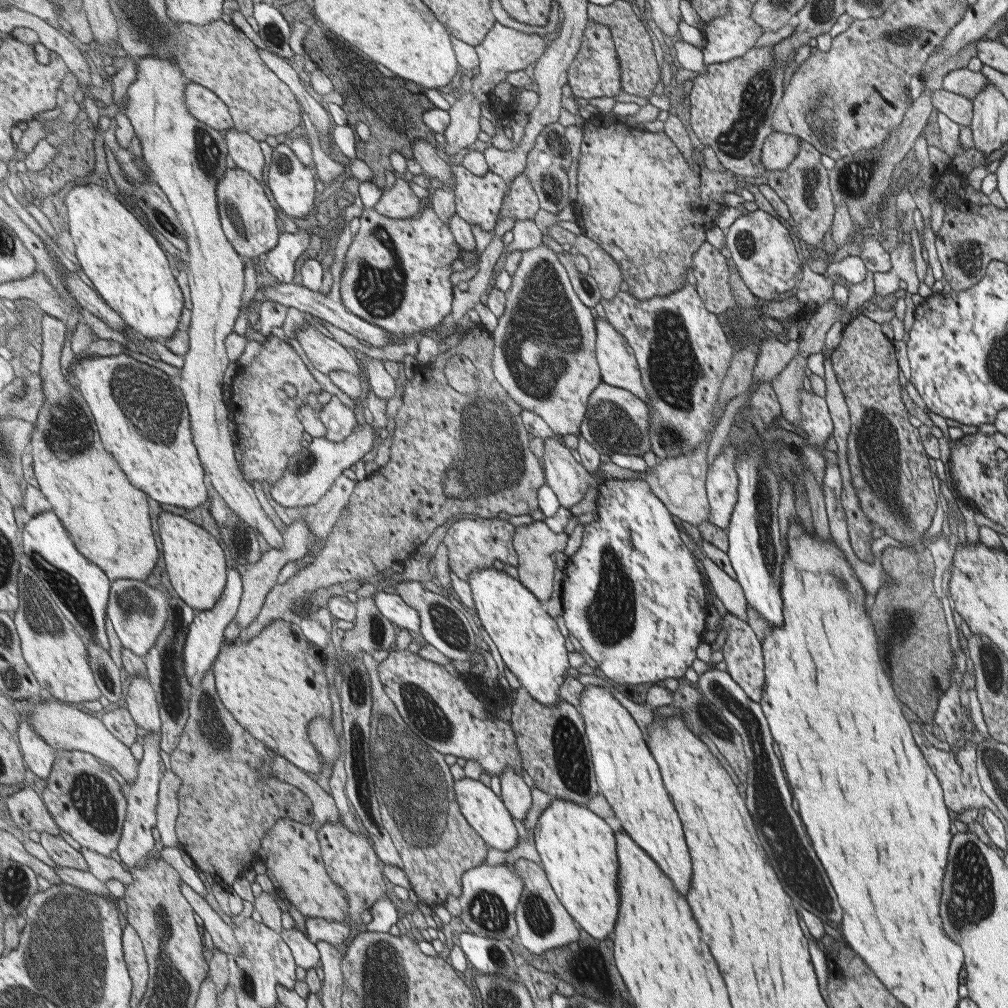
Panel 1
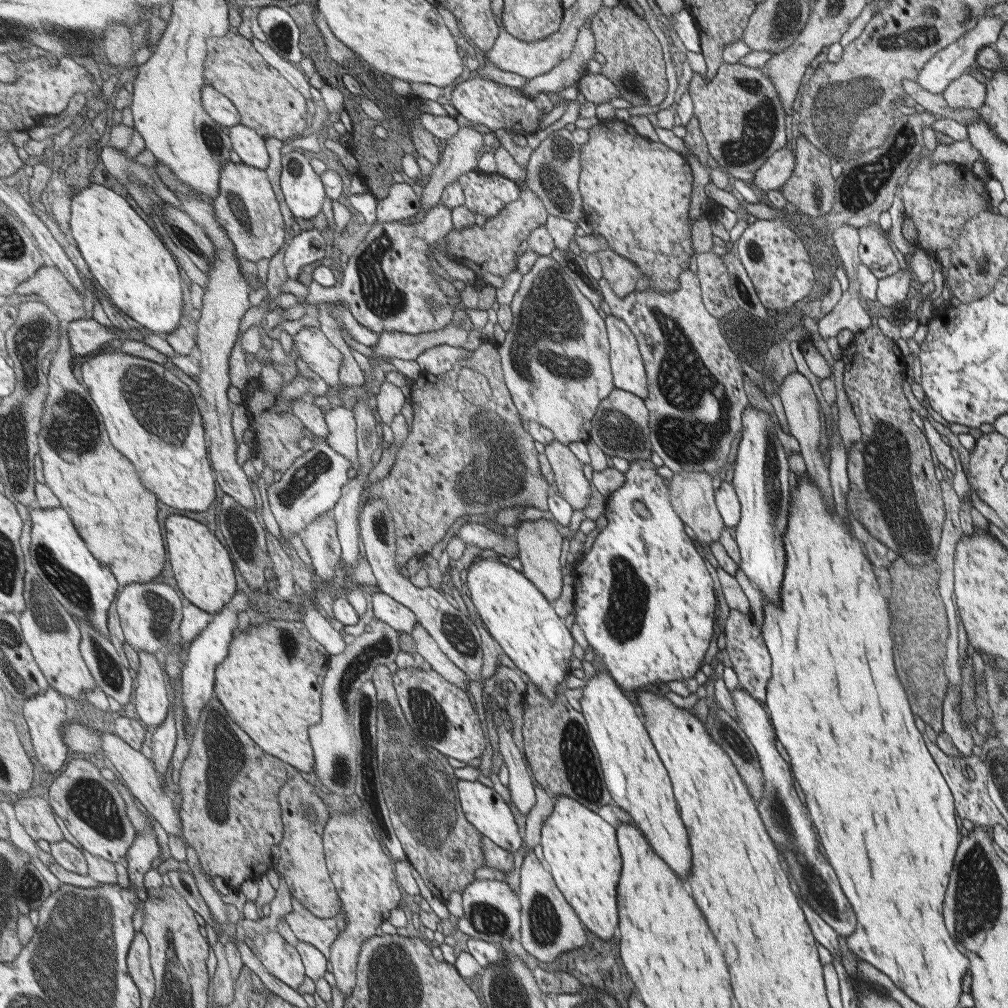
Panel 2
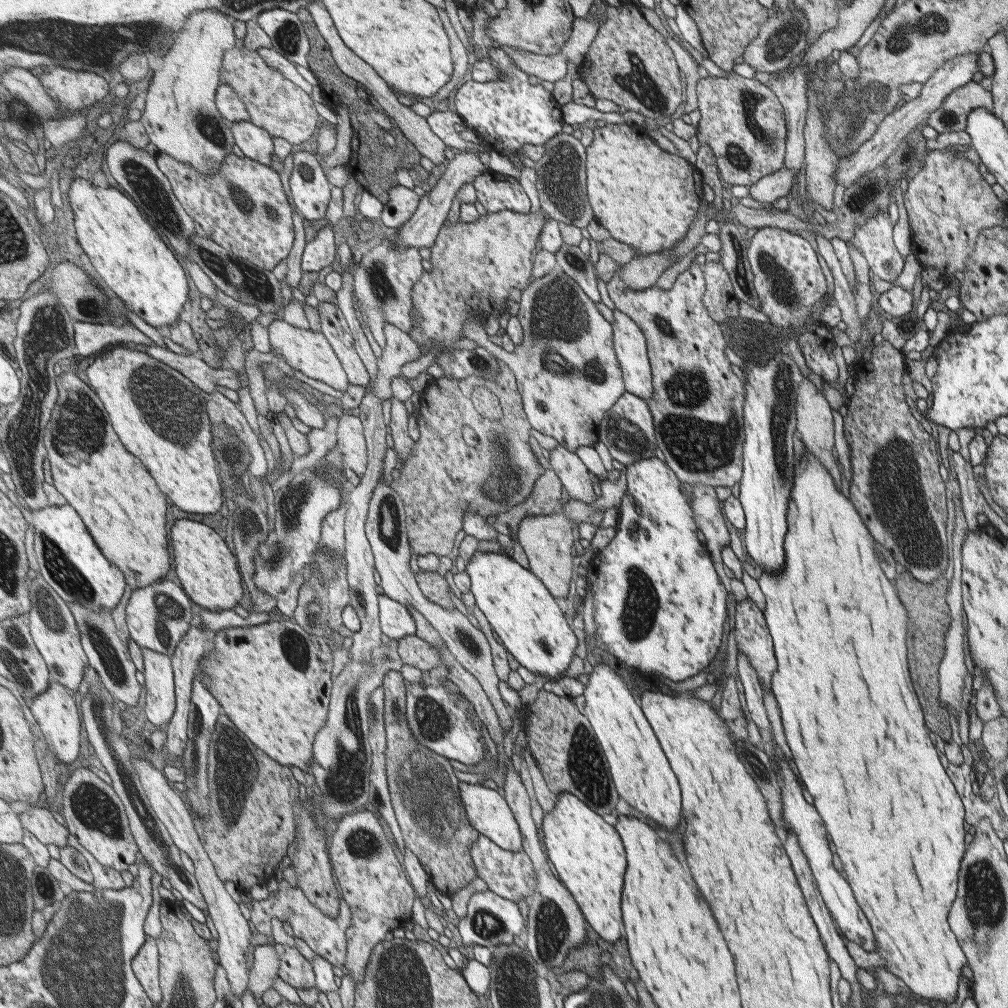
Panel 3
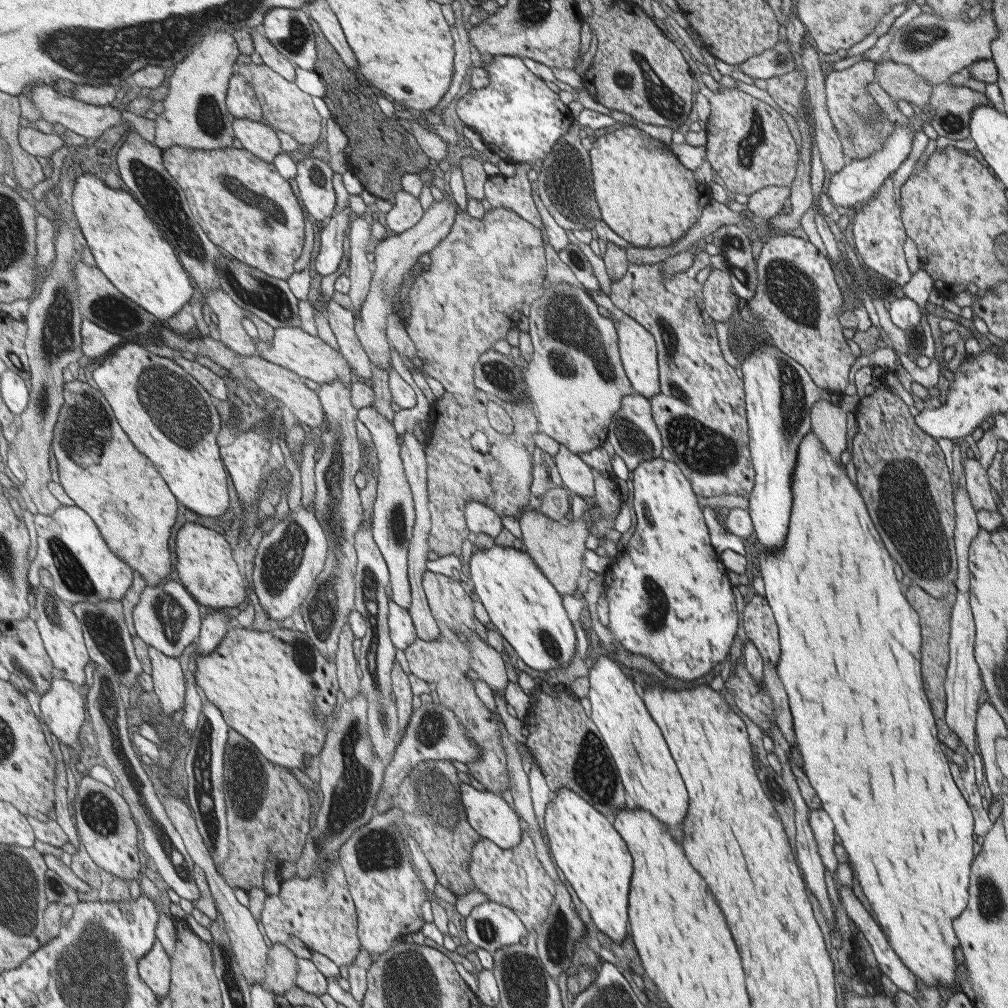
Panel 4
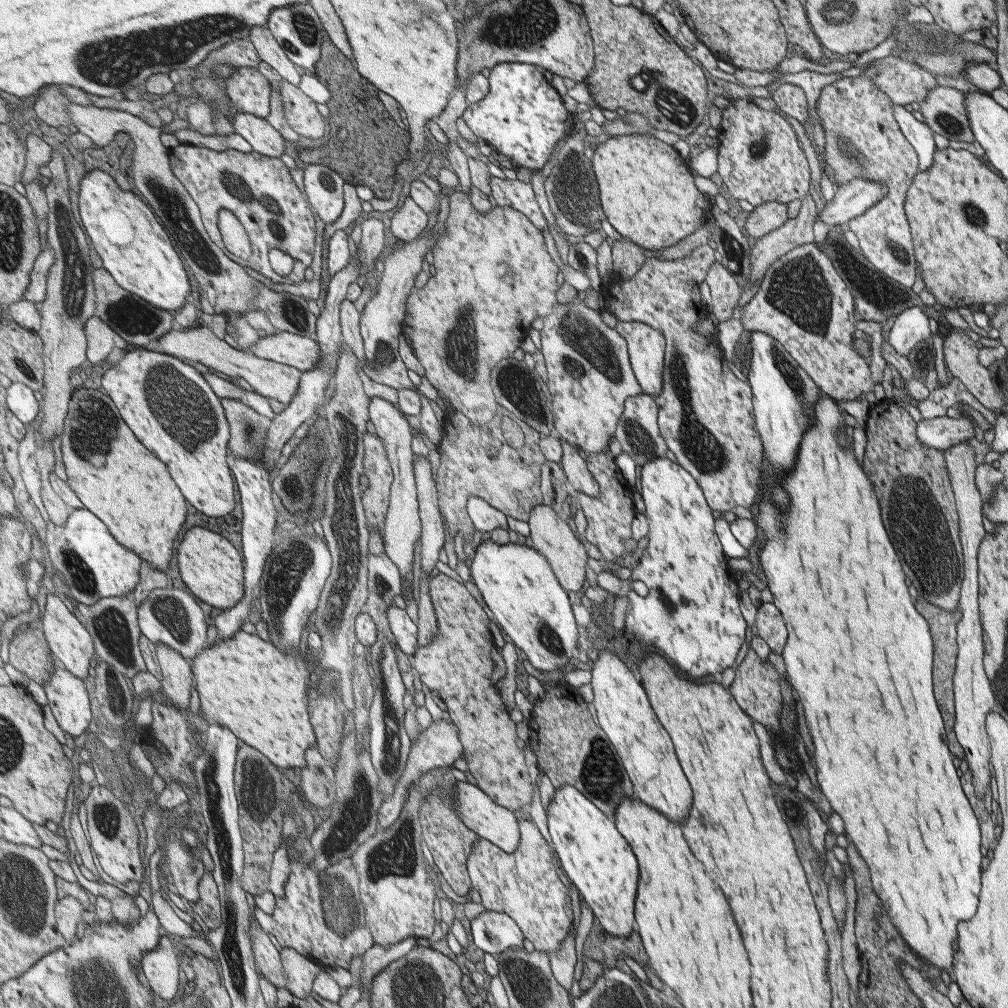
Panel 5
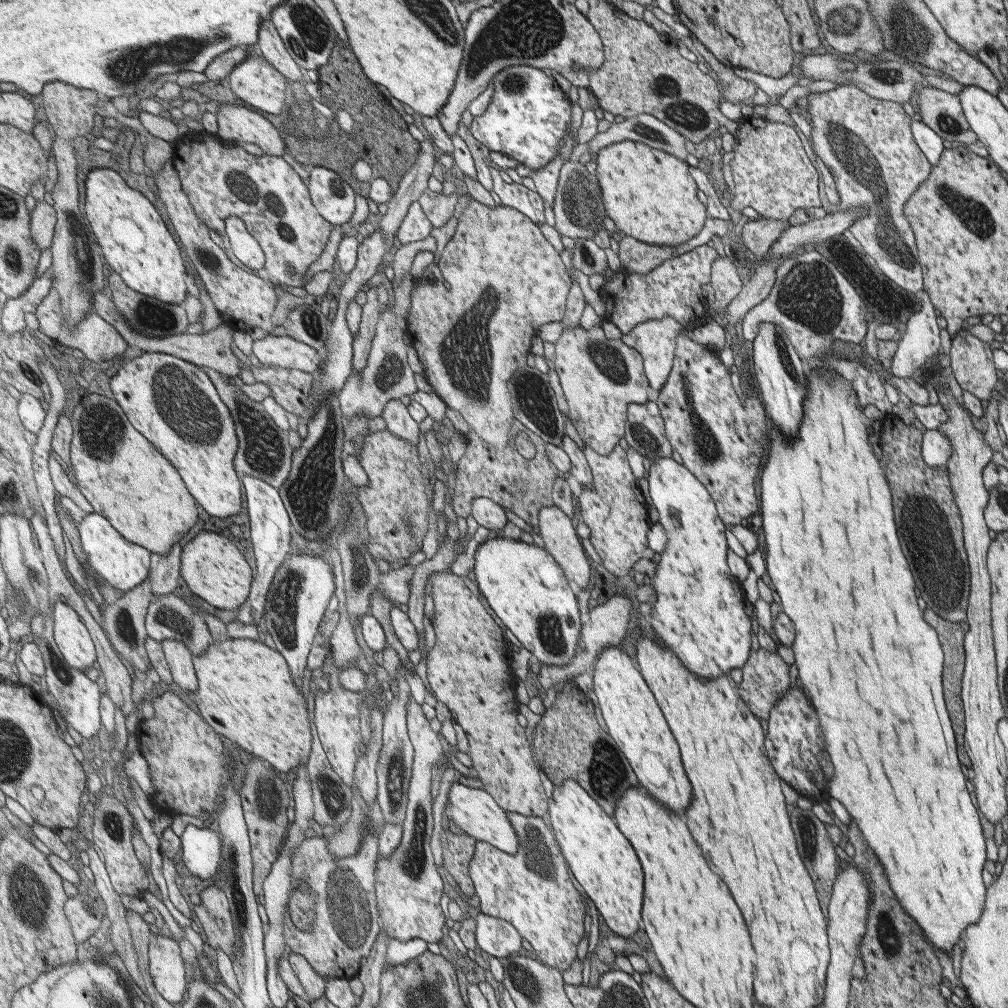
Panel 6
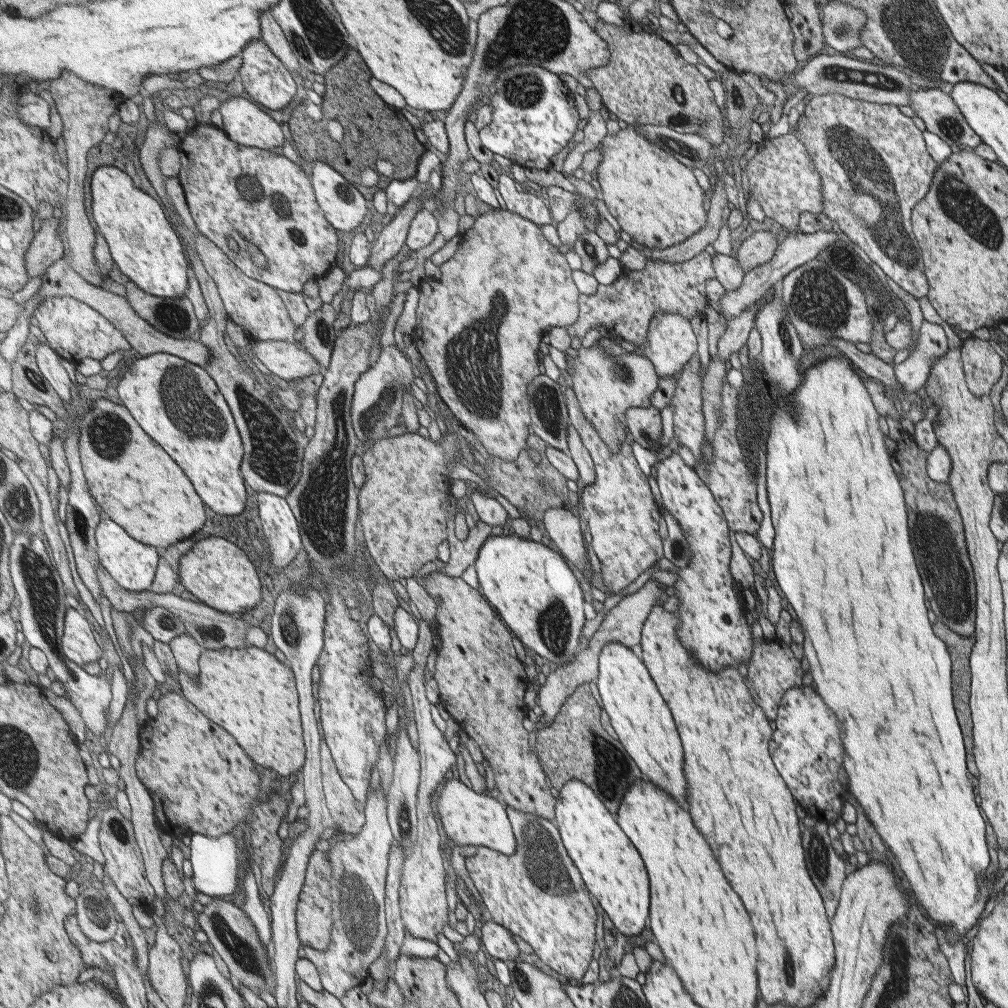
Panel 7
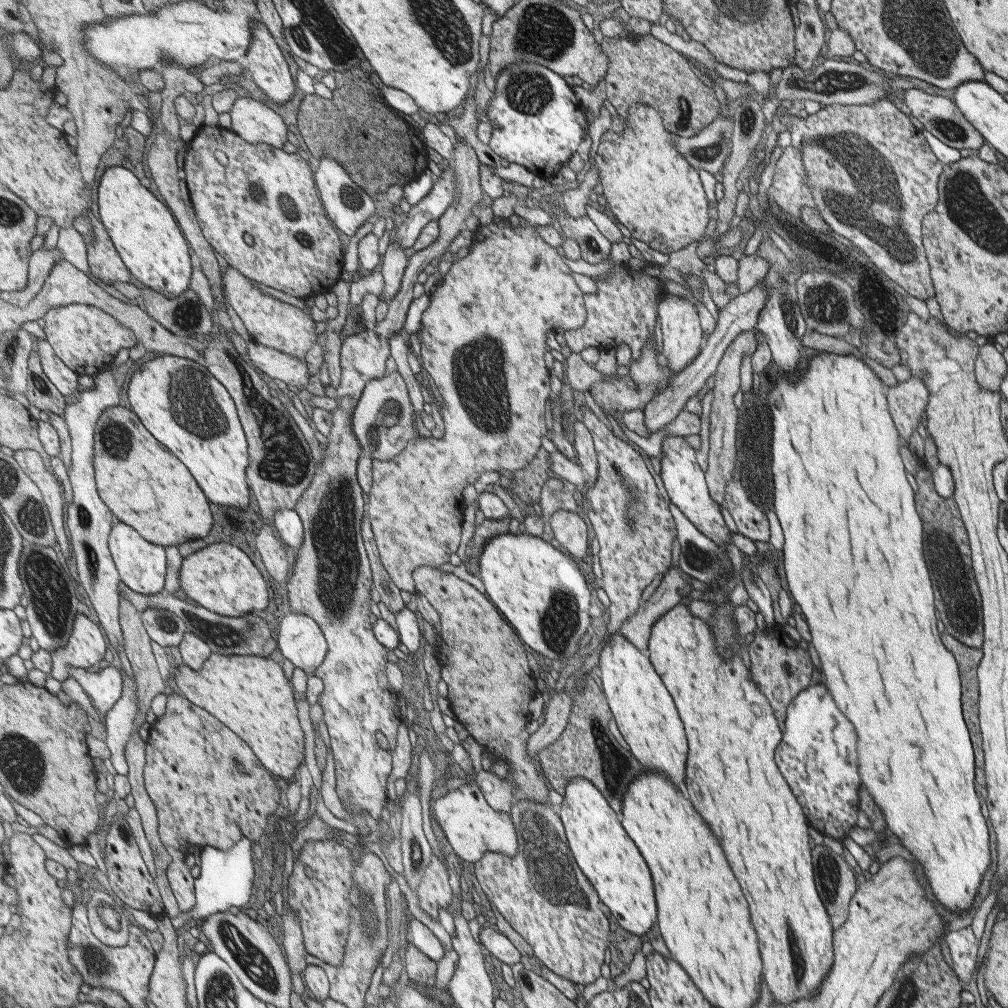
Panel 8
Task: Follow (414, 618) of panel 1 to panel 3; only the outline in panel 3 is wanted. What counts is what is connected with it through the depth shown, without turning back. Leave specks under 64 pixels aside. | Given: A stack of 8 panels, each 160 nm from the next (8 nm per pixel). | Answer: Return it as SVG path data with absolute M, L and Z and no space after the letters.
M383 592L379 595L379 602L382 631L386 636L401 640L417 632L414 616L406 605Z

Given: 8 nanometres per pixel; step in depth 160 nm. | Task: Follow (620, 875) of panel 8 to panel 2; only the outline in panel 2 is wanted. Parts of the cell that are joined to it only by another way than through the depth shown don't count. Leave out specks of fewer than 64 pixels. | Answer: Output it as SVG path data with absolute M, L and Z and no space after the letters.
M566 796L556 798L551 815L542 825L542 850L546 862L551 864L551 872L567 900L567 904L573 908L573 912L585 926L599 938L611 938L617 928L617 908L615 908L615 886L619 880L619 868L622 868L622 860L619 860L617 844L615 844L615 830L603 822L596 812L585 808L579 802Z

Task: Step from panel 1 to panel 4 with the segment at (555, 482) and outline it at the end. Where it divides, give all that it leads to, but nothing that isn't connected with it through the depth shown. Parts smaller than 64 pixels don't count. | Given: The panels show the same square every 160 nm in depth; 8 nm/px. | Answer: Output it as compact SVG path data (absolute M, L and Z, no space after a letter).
M560 445L559 454L555 458L558 470L562 474L563 487L569 491L570 495L593 496L594 478L589 466L563 445Z

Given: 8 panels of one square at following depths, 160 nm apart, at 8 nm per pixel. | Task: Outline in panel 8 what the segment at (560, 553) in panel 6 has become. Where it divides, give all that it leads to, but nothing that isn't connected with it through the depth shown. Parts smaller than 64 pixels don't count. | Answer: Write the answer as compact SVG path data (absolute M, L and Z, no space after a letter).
M558 510L552 514L550 527L554 538L569 554L579 558L587 554L587 528L585 521L576 513Z

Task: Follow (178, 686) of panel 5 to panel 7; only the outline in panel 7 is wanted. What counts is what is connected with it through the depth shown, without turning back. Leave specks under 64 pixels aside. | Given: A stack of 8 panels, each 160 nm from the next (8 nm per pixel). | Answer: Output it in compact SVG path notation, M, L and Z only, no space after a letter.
M183 634L174 638L170 645L181 671L186 672L198 682L200 658L205 649L199 637Z

